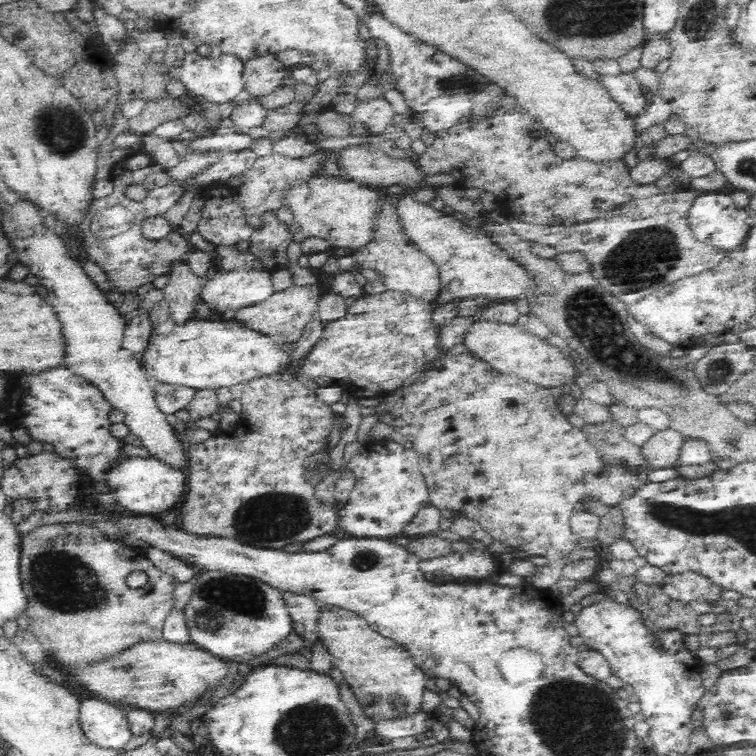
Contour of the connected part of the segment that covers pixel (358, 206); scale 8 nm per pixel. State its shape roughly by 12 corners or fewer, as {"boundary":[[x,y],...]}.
{"boundary":[[342,175],[284,190],[282,206],[331,249],[366,244],[376,188]]}

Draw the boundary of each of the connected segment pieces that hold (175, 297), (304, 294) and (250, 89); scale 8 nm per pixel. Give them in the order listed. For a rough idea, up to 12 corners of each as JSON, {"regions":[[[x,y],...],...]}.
{"regions":[[[185,257],[173,260],[163,299],[174,324],[195,317],[205,278]],[[319,283],[292,284],[236,311],[272,344],[292,344],[317,317]],[[277,55],[244,62],[245,91],[263,98],[290,72]]]}

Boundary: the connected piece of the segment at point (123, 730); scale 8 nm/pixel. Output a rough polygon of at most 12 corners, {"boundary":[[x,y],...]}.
{"boundary":[[80,702],[78,722],[100,749],[118,751],[133,735],[125,711]]}

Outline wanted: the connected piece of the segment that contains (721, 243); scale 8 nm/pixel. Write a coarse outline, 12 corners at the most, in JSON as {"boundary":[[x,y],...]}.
{"boundary":[[699,194],[687,210],[693,237],[723,251],[743,246],[747,207]]}

